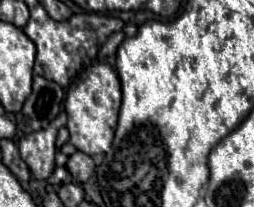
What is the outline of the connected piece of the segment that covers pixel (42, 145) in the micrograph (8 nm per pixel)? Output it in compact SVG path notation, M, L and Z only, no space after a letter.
M62 111L50 122L48 129L24 135L18 140L20 157L30 167L30 173L36 179L48 179L56 167L54 155L56 155L56 138L61 126L65 126L67 115Z

